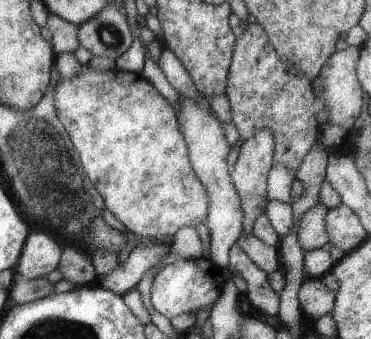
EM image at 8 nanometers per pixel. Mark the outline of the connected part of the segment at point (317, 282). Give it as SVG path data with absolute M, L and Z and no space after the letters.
M305 277L298 300L306 320L315 322L331 313L336 305L336 293L330 291L319 278Z

